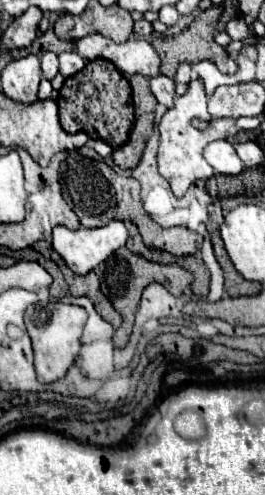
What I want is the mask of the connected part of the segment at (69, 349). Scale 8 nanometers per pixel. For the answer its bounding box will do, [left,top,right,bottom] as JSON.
[25,302,87,382]

